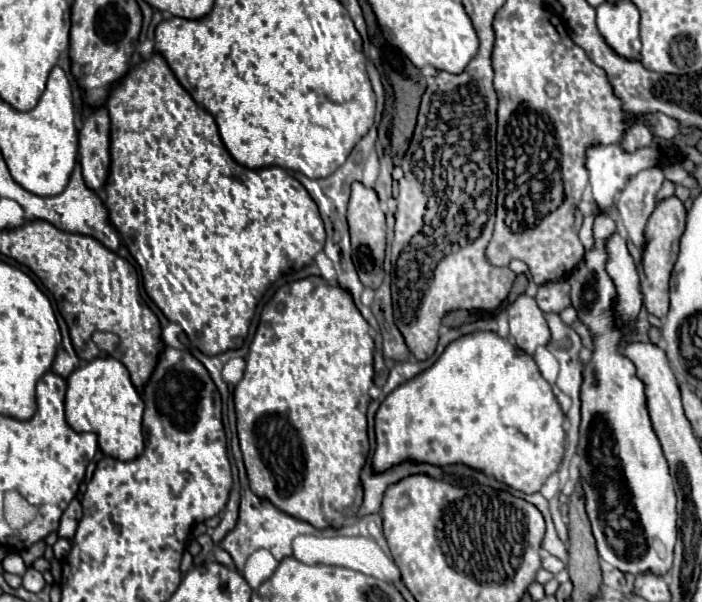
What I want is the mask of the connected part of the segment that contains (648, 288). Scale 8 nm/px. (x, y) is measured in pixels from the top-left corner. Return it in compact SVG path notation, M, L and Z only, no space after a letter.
M664 198L656 204L654 212L648 218L644 236L646 236L646 246L644 246L644 254L642 254L642 282L640 282L640 290L642 290L642 298L644 298L644 306L650 314L662 318L668 314L668 282L670 282L670 272L672 272L672 260L670 260L670 250L672 250L672 240L680 236L680 232L684 230L686 224L686 208L684 204L676 198Z

